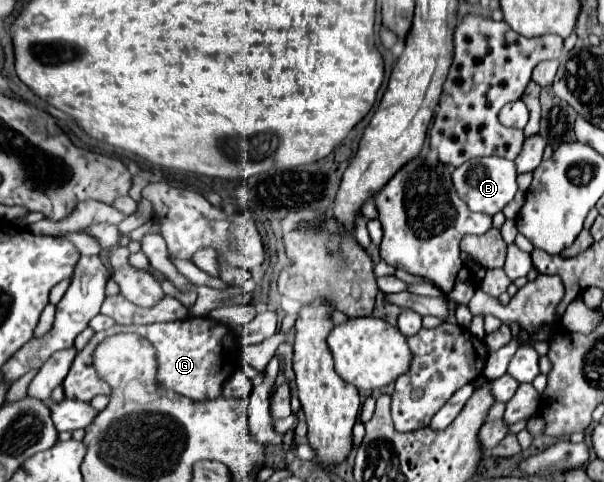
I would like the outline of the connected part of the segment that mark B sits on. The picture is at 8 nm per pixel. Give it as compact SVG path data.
M483 156L483 158L471 158L463 166L455 168L453 172L453 186L459 194L459 198L469 206L471 212L485 212L489 216L501 212L515 196L517 192L517 172L515 164L511 160L499 158L499 156Z

